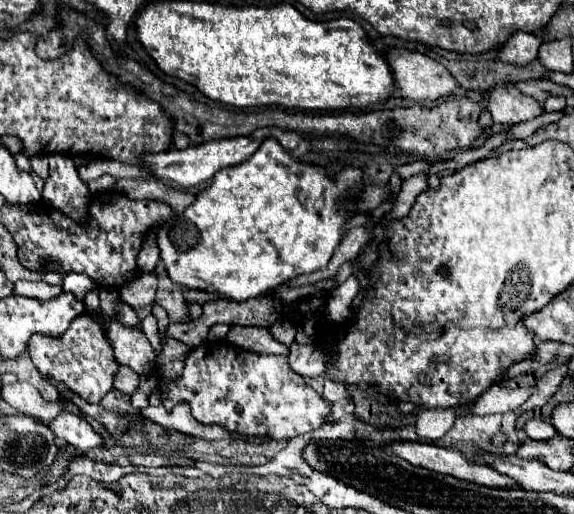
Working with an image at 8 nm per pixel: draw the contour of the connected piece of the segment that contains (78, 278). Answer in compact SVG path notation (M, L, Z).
M62 274L62 290L64 292L72 292L74 296L78 296L80 300L84 300L84 294L94 288L92 282L84 276L84 274Z

